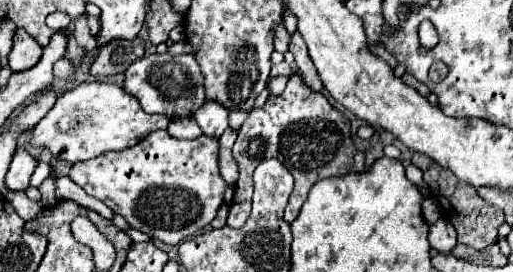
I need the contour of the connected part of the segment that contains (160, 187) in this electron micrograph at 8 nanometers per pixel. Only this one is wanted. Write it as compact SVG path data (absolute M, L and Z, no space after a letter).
M153 131L149 137L141 139L137 145L123 149L123 151L109 151L99 157L93 157L83 163L75 163L69 171L69 177L73 183L77 183L87 195L103 201L107 207L111 207L113 213L121 215L129 227L147 233L153 239L159 239L167 245L179 245L187 237L201 231L205 225L209 225L223 203L223 193L229 187L217 167L217 151L219 141L213 137L197 137L193 141L181 141L171 137L167 131Z

